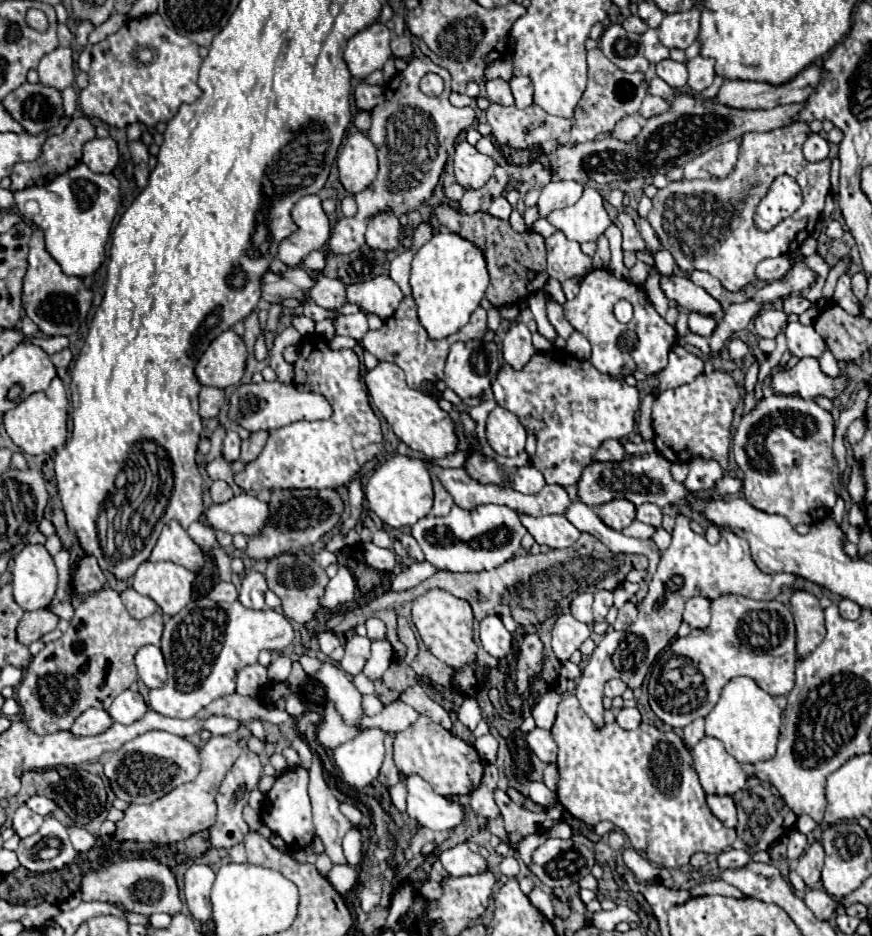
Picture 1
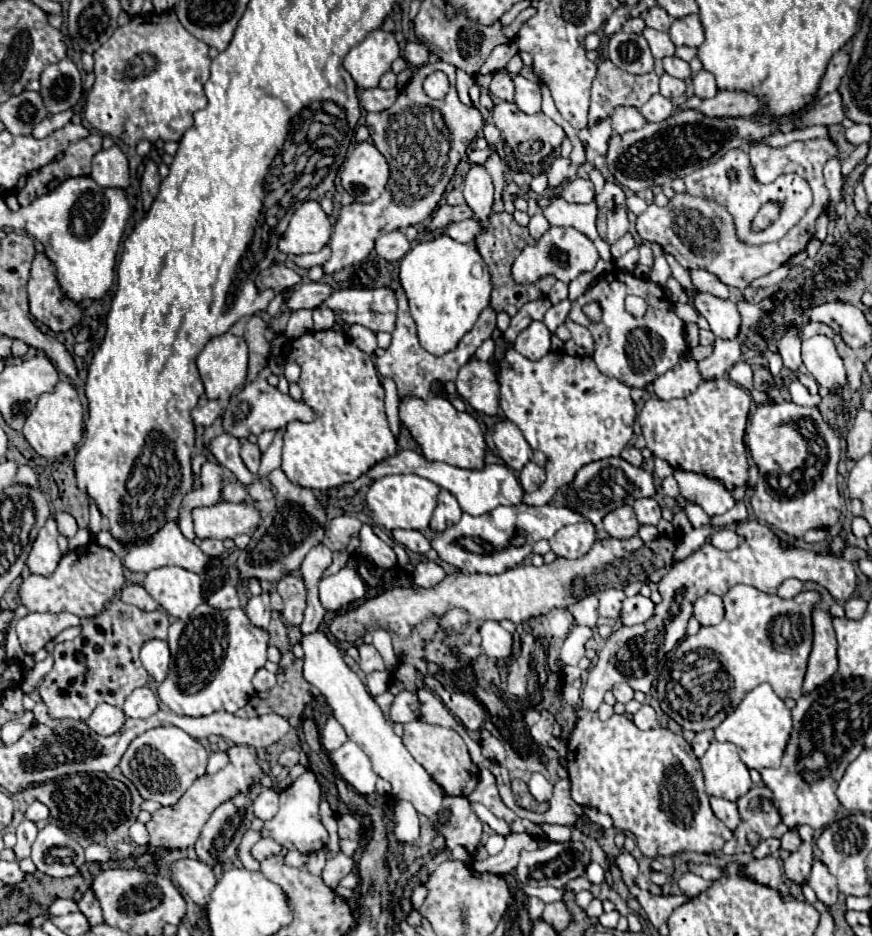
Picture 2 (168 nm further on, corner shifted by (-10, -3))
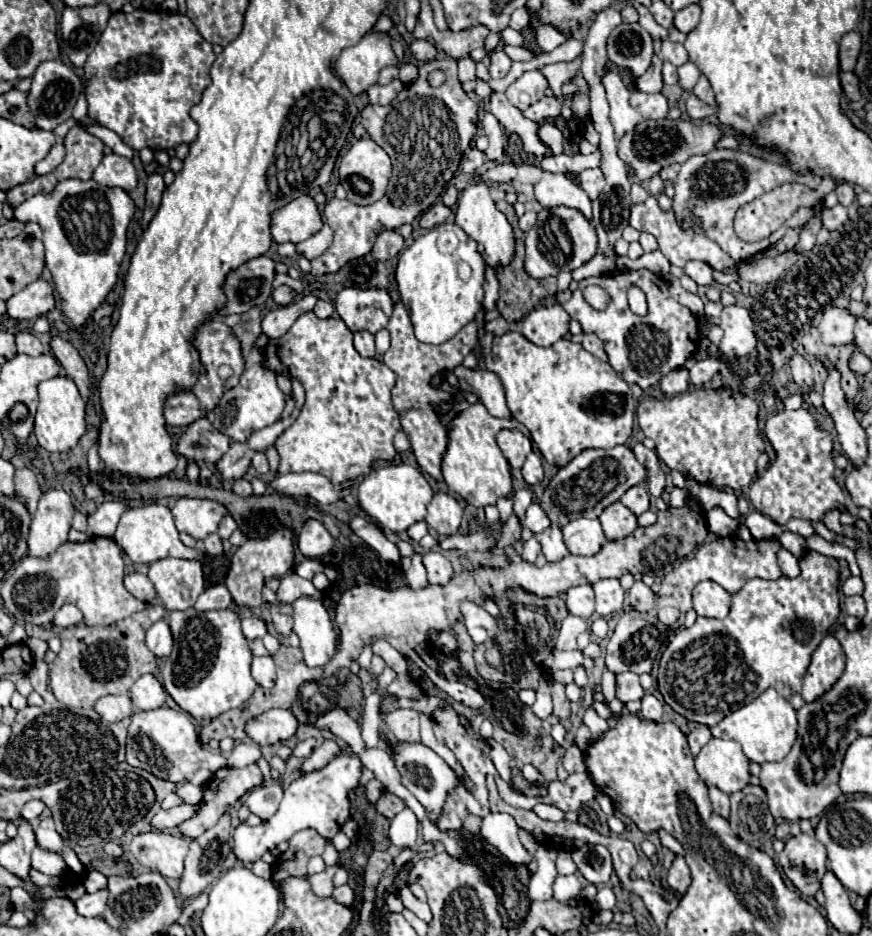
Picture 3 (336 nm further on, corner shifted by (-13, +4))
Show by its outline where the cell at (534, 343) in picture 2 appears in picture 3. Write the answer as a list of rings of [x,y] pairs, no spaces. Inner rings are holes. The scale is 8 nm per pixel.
[[[554,303],[550,307],[540,307],[528,313],[520,325],[520,331],[534,345],[548,347],[568,333],[568,325],[570,315],[562,309],[562,305]]]

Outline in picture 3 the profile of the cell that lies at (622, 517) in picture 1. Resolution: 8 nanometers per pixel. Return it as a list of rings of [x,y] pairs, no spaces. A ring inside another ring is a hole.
[[[620,501],[608,505],[608,509],[602,511],[600,523],[608,541],[620,541],[638,527],[636,515],[628,507],[620,505]]]

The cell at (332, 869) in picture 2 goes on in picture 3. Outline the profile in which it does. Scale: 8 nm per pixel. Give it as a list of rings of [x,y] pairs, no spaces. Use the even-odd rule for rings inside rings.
[[[338,865],[334,867],[328,867],[324,869],[322,873],[316,873],[316,875],[308,875],[308,883],[310,883],[310,889],[316,897],[330,897],[332,891],[334,891],[334,885],[332,885],[332,875],[334,871],[338,869]]]

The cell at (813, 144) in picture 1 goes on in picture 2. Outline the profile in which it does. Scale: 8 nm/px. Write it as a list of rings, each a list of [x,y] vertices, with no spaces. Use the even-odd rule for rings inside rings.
[[[831,158],[827,164],[825,164],[825,184],[831,192],[831,206],[837,204],[841,200],[841,186],[843,186],[843,178],[841,178],[841,166],[839,166],[839,160],[837,158]]]

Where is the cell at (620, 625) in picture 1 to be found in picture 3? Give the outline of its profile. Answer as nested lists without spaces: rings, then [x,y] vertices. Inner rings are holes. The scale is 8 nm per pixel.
[[[636,581],[630,589],[630,605],[636,609],[636,611],[650,611],[656,603],[656,595],[654,591],[644,585],[642,581]]]

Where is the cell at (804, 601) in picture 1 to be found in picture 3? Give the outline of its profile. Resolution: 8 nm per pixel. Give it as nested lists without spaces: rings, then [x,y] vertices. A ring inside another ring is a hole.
[[[826,635],[826,639],[812,655],[812,663],[804,675],[804,687],[800,695],[804,697],[806,703],[816,701],[840,679],[842,673],[844,673],[844,651],[840,649],[836,637]]]

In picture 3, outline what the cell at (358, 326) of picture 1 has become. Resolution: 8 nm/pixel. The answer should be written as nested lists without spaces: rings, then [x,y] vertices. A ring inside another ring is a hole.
[[[356,333],[354,335],[354,347],[362,357],[376,357],[374,349],[374,335],[372,333]]]

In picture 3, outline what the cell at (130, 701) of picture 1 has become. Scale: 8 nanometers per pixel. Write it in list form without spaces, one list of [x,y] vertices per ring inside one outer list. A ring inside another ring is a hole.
[[[144,675],[140,677],[132,689],[130,689],[130,699],[134,701],[134,707],[140,711],[152,711],[158,707],[164,707],[166,703],[166,691],[162,683],[154,675]]]

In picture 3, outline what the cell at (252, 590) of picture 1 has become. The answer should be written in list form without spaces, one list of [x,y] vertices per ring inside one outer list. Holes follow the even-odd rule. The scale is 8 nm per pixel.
[[[248,617],[242,621],[242,633],[248,641],[254,641],[254,639],[262,639],[268,631],[266,631],[266,625],[262,619],[258,617]]]

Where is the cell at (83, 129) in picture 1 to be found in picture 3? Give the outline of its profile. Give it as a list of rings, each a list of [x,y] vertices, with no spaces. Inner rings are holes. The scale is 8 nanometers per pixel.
[[[74,125],[74,127],[68,131],[66,139],[64,139],[64,147],[66,147],[66,157],[64,157],[62,165],[58,165],[52,173],[42,175],[42,177],[38,177],[36,181],[30,181],[28,185],[18,185],[18,187],[12,187],[10,191],[6,191],[6,203],[8,203],[10,207],[18,207],[20,203],[24,203],[26,199],[30,199],[30,197],[36,195],[36,193],[52,193],[54,187],[58,185],[58,181],[72,179],[72,177],[74,177],[74,179],[82,179],[82,181],[92,179],[94,169],[100,165],[100,161],[102,161],[102,157],[104,157],[104,143],[102,143],[98,137],[90,135],[82,125]]]

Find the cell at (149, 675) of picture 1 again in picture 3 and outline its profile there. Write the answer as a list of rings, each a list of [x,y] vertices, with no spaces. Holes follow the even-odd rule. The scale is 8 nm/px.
[[[164,619],[156,621],[146,633],[146,645],[156,657],[166,657],[172,651],[172,633]]]

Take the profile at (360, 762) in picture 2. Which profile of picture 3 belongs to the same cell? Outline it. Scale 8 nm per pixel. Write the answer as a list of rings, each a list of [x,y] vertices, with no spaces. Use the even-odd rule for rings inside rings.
[[[338,755],[324,769],[300,775],[284,789],[284,799],[278,811],[268,821],[262,821],[256,827],[248,827],[246,823],[240,823],[234,829],[232,855],[236,857],[238,863],[250,865],[258,861],[268,849],[278,847],[282,841],[288,841],[296,831],[302,831],[308,827],[316,829],[322,837],[332,839],[340,831],[342,823],[350,817],[350,803],[346,803],[346,799],[348,799],[348,793],[354,787],[358,787],[360,775],[362,775],[362,763],[356,755]]]

